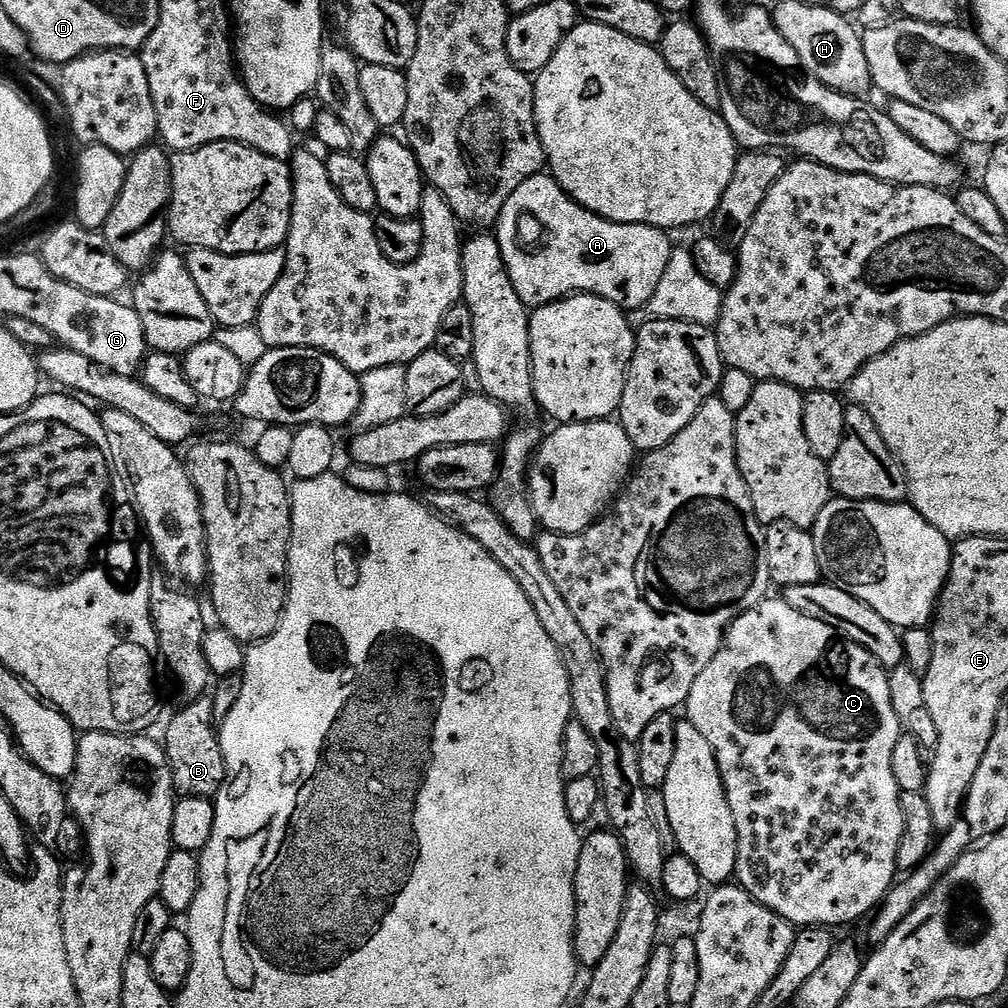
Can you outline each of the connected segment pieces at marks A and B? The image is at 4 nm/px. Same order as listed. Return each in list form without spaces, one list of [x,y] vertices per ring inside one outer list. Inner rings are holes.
[[[550,174],[526,178],[526,182],[522,182],[522,186],[518,186],[518,190],[514,190],[514,194],[510,194],[510,202],[506,202],[499,222],[494,225],[494,235],[496,241],[500,243],[504,265],[518,298],[532,310],[539,308],[541,304],[553,304],[555,300],[562,300],[566,296],[577,294],[601,296],[603,300],[608,300],[611,304],[616,304],[619,308],[625,310],[631,310],[631,308],[643,309],[644,305],[650,302],[650,298],[658,286],[658,281],[662,279],[662,274],[666,274],[666,266],[670,262],[674,251],[674,243],[672,244],[671,238],[668,237],[671,235],[665,229],[646,226],[645,224],[615,224],[613,220],[602,218],[598,214],[586,210],[578,201],[564,193],[564,187]]]
[[[210,696],[187,703],[168,726],[164,748],[172,765],[177,793],[189,799],[213,799],[227,781],[227,764],[219,740],[218,717]]]

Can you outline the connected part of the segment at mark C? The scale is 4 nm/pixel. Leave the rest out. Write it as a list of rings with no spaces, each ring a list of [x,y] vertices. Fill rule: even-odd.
[[[765,598],[728,627],[718,654],[714,654],[710,666],[698,674],[698,682],[694,682],[694,690],[690,690],[686,716],[694,726],[698,726],[698,730],[702,730],[706,742],[710,742],[716,751],[720,776],[724,779],[724,789],[738,830],[735,879],[739,887],[745,888],[762,906],[774,910],[774,914],[786,918],[786,922],[797,929],[821,927],[836,930],[839,924],[852,924],[868,911],[867,916],[879,909],[898,876],[896,859],[898,842],[902,842],[904,819],[901,791],[898,782],[894,782],[894,769],[890,762],[894,759],[894,746],[902,735],[902,727],[891,701],[889,673],[865,648],[847,640],[826,626],[826,622],[810,618],[810,614],[802,614],[802,610],[794,610],[794,606],[787,604],[783,598],[772,599]]]

